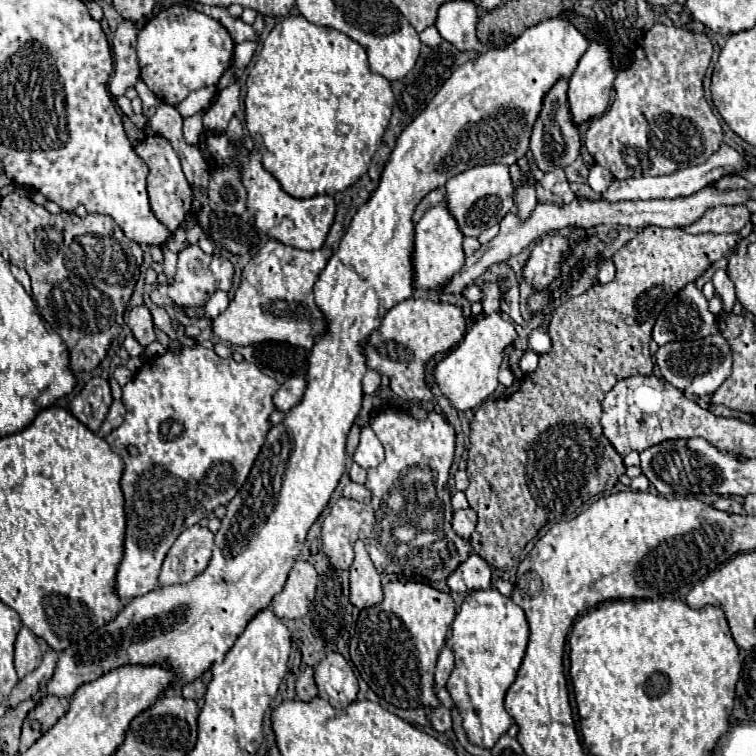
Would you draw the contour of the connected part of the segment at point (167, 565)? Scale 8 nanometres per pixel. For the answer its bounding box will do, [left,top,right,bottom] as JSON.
[159,525,213,585]

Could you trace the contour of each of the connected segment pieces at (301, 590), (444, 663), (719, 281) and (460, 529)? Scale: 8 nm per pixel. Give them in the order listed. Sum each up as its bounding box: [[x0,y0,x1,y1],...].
[[271,559,317,619],[435,647,453,687],[713,269,735,311],[453,507,477,539]]

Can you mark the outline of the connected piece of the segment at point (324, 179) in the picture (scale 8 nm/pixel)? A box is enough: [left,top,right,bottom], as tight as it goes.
[245,15,395,199]

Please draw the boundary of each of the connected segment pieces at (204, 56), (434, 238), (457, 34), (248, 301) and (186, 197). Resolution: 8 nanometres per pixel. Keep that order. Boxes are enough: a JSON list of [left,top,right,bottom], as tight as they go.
[[137,5,235,105],[413,199,465,291],[435,1,485,55],[213,239,333,349],[135,135,191,235]]

